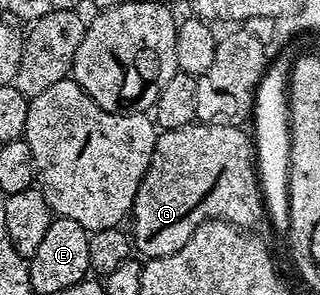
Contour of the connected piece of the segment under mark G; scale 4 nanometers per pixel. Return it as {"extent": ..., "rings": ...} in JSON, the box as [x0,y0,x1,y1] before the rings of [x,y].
{"extent":[130,121,265,260],"rings":[[[199,121],[190,125],[182,125],[182,129],[170,129],[169,131],[160,131],[156,137],[154,145],[154,153],[150,157],[150,165],[146,169],[146,173],[142,177],[142,181],[138,185],[138,193],[134,197],[134,205],[130,212],[130,238],[134,244],[135,250],[139,252],[145,260],[157,259],[158,257],[170,257],[170,253],[178,253],[178,249],[182,249],[182,245],[186,245],[186,241],[190,241],[190,237],[194,237],[194,229],[198,229],[198,225],[202,225],[207,219],[225,219],[228,223],[233,223],[235,227],[241,229],[252,229],[256,222],[265,218],[264,201],[261,198],[260,181],[257,179],[256,152],[254,150],[253,136],[249,134],[245,128],[240,125],[231,123],[201,123]]]}

